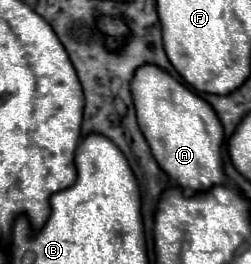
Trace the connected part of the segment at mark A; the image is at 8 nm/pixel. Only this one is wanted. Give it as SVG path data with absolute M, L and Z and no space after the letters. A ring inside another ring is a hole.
M149 64L135 72L131 92L139 128L145 134L157 164L173 178L175 186L185 196L209 192L213 186L227 184L221 160L223 128L213 108L201 96L179 84L161 68Z

